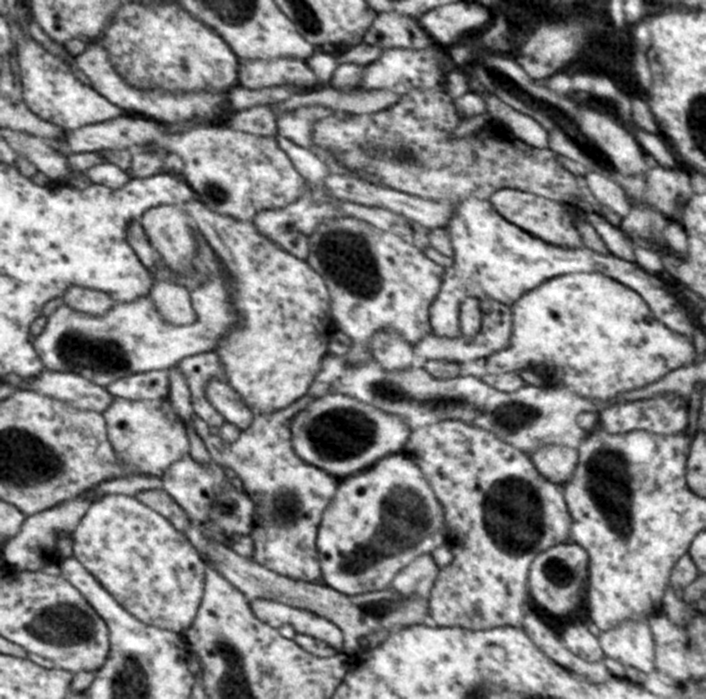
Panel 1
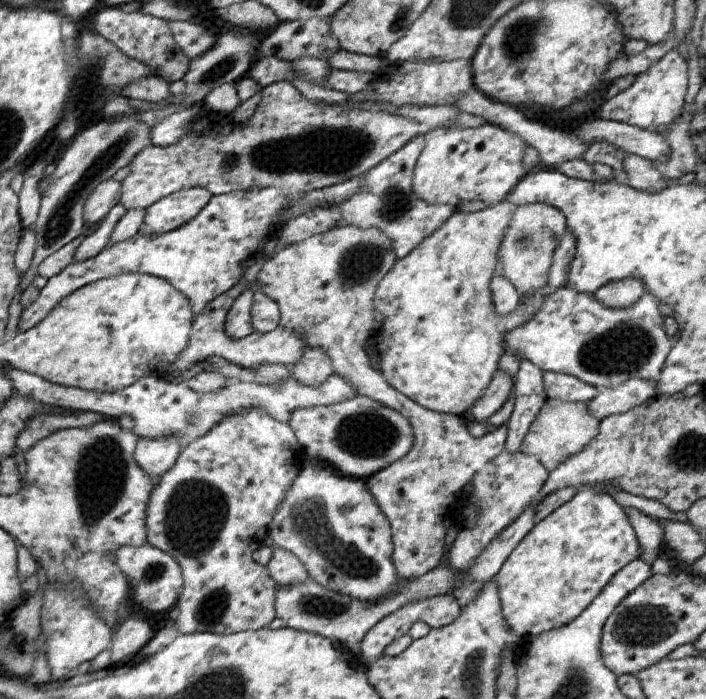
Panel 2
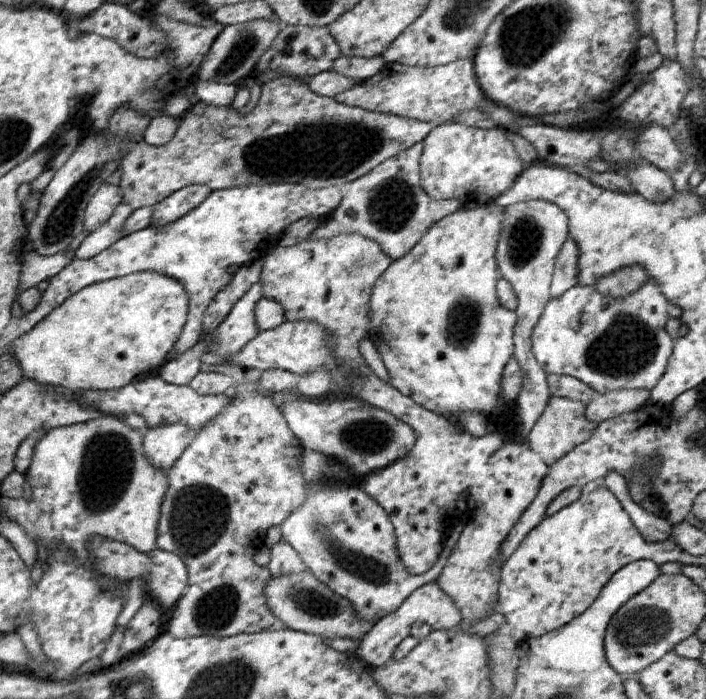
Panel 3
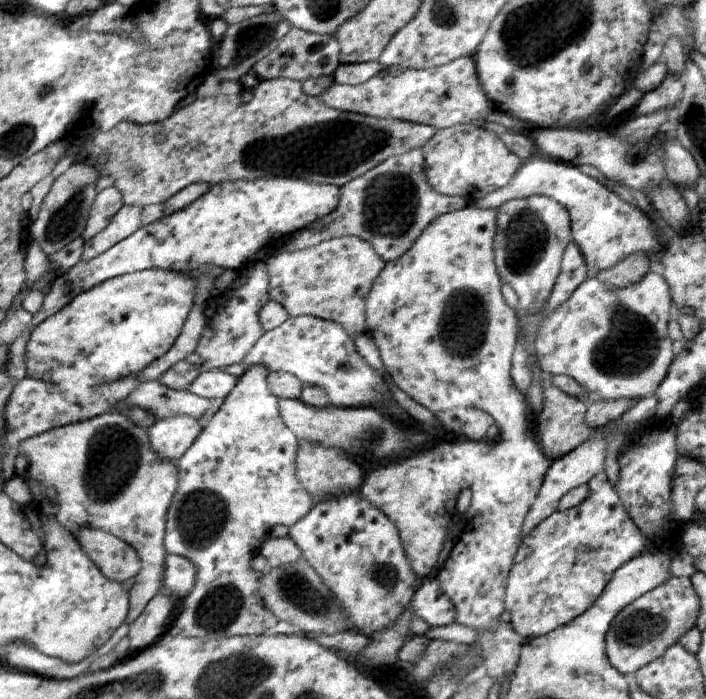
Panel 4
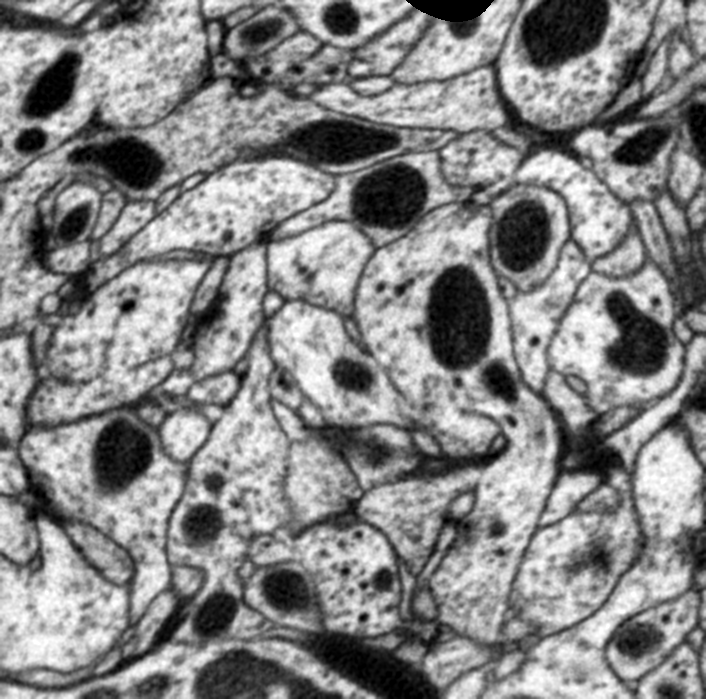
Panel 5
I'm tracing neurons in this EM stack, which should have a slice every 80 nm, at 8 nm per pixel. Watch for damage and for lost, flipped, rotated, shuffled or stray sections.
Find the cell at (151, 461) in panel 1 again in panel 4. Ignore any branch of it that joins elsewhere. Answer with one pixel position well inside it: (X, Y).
(561, 426)

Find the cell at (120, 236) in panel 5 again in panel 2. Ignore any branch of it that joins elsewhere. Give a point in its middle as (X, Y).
(94, 244)

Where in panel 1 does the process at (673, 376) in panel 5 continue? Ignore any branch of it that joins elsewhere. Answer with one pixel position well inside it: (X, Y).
(130, 338)

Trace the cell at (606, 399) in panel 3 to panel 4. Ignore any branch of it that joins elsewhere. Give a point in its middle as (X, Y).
(610, 411)

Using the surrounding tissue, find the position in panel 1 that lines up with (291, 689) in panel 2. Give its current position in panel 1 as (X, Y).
(414, 689)

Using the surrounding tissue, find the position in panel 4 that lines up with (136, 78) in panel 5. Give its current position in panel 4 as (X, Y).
(136, 76)

